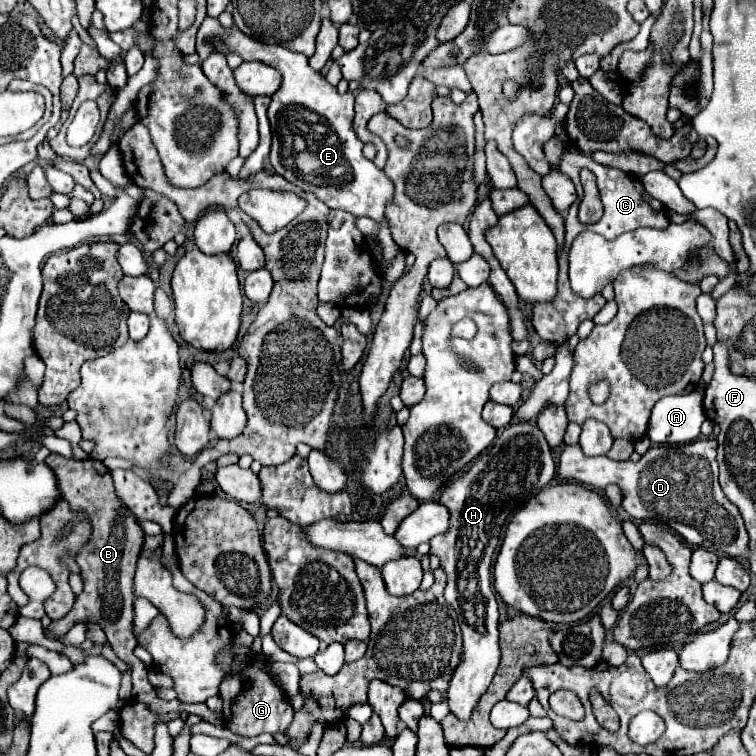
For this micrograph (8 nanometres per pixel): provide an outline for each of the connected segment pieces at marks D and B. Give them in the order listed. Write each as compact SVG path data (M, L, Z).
M695 440L689 444L651 444L639 462L615 462L607 456L587 458L579 444L565 444L559 460L559 476L591 488L617 484L623 490L623 508L635 520L657 520L679 532L691 546L707 548L717 556L743 556L747 552L747 530L735 504L723 494L717 480L717 440Z
M50 454L49 458L45 460L45 464L55 472L55 478L57 478L57 488L61 492L61 496L69 502L69 506L73 510L83 510L87 512L87 516L91 518L91 526L93 526L93 532L91 532L91 538L89 542L79 550L77 554L77 564L81 566L81 576L85 580L85 588L83 592L77 596L73 608L69 614L65 614L61 620L57 622L51 622L51 626L45 630L45 636L47 638L55 638L55 636L63 636L69 632L69 628L73 628L75 624L79 622L95 622L103 628L103 632L107 634L107 640L113 648L113 652L127 664L131 664L131 676L133 676L133 700L137 702L145 702L149 708L157 708L157 712L161 712L161 708L157 706L157 702L161 702L161 698L157 698L155 694L155 688L147 682L147 670L145 670L145 664L133 654L135 646L137 646L137 640L133 636L133 576L135 576L135 564L137 564L137 558L141 554L141 548L143 548L143 540L145 540L145 534L143 530L139 528L137 520L129 514L129 510L125 506L121 506L117 494L115 494L115 488L113 488L113 482L111 482L111 472L107 470L107 466L99 460L91 461L78 461L72 458L63 458L63 456L57 454Z

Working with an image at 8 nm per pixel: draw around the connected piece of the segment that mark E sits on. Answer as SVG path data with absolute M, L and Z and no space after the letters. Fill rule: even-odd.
M205 18L197 32L197 52L199 62L209 58L213 52L239 54L243 60L259 60L277 68L283 74L281 88L273 94L273 112L269 112L273 146L271 146L271 166L283 178L289 178L295 186L305 192L315 194L329 208L345 210L355 216L367 216L379 226L379 240L383 244L383 258L391 260L399 252L393 242L389 224L385 218L385 206L393 200L393 184L387 174L379 170L371 160L363 158L363 144L353 132L355 97L352 91L362 89L358 81L349 82L347 94L337 94L321 72L313 70L305 54L291 52L283 46L261 44L241 30L225 28L217 18Z

